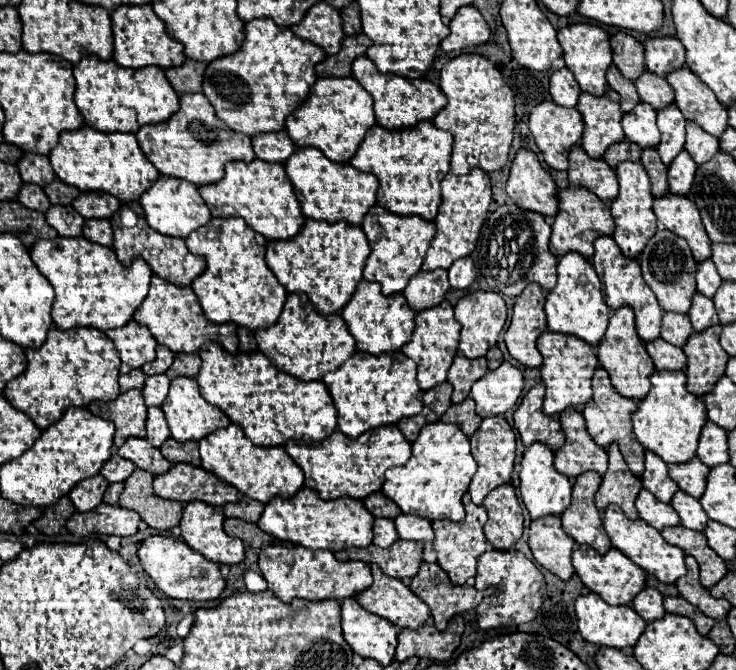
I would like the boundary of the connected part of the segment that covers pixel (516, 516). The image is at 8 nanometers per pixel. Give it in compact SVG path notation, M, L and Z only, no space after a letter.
M512 484L494 488L484 498L488 522L484 534L496 550L512 548L522 536L522 508L518 504Z

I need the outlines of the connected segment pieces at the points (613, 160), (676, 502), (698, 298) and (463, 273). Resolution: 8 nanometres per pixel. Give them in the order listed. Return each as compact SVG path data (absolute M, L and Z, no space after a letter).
M624 138L622 142L612 144L612 146L604 152L604 160L606 160L612 168L616 168L618 162L622 162L622 160L638 160L640 154L642 154L640 146Z
M678 490L670 506L678 512L682 526L688 526L690 530L700 530L700 532L706 528L708 516L704 516L704 510L700 508L700 502L694 496Z
M696 292L694 298L692 298L692 306L690 306L690 312L688 312L690 320L692 320L692 326L696 332L702 332L706 330L708 326L714 326L714 324L720 324L718 320L718 314L714 310L714 304L708 296Z
M466 256L466 258L456 260L456 262L450 266L448 276L450 276L450 286L452 286L452 288L460 288L460 290L468 288L468 286L474 282L474 278L476 278L476 268L474 268L472 258Z

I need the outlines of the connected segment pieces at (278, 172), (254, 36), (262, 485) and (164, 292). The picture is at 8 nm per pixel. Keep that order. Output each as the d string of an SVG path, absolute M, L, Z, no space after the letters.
M254 158L252 162L232 160L226 164L224 178L216 184L204 184L198 188L200 196L216 216L240 216L268 240L286 240L296 236L298 228L304 224L304 214L300 202L294 196L292 182L288 180L282 164L268 164Z
M260 18L244 24L244 42L238 52L230 56L216 58L208 64L204 76L204 94L216 110L218 120L222 120L234 132L244 132L246 136L256 136L258 132L276 132L284 130L284 120L304 96L308 96L308 86L316 82L314 66L324 60L326 54L320 46L300 40L290 28L274 24L274 20Z
M234 422L228 428L220 428L204 436L204 440L198 444L202 468L212 470L216 476L220 476L220 480L236 486L252 500L266 504L272 496L292 496L302 488L304 476L296 462L290 460L290 456L284 452L284 446L256 446Z
M156 274L152 276L148 296L140 304L140 308L134 312L134 320L138 324L146 326L152 332L152 336L156 338L156 342L168 346L172 352L198 352L206 340L216 340L228 352L238 350L236 324L232 324L232 322L216 324L216 322L208 320L190 286L176 286Z

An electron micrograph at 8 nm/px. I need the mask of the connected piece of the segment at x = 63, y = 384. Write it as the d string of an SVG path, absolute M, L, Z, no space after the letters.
M50 328L46 342L38 350L28 348L26 358L26 370L6 384L4 396L14 408L28 414L40 430L60 420L68 406L86 406L92 400L110 402L120 394L120 358L112 340L96 328L70 328L66 332Z

